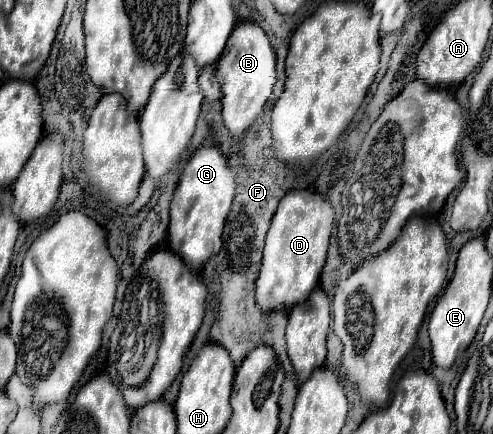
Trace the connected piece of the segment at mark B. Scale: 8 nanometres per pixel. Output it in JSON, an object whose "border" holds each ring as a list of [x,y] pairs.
{"border":[[[239,22],[231,32],[223,56],[217,62],[217,76],[221,76],[223,90],[223,124],[233,138],[245,134],[245,130],[255,122],[263,106],[271,96],[275,84],[275,52],[269,44],[267,34],[255,22]]]}

